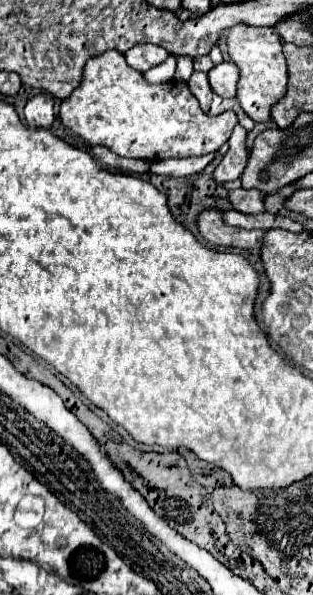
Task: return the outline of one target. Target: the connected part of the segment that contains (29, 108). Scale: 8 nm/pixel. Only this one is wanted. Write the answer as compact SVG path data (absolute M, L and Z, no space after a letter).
M36 94L28 100L24 116L30 128L50 128L54 122L54 98L50 94Z

